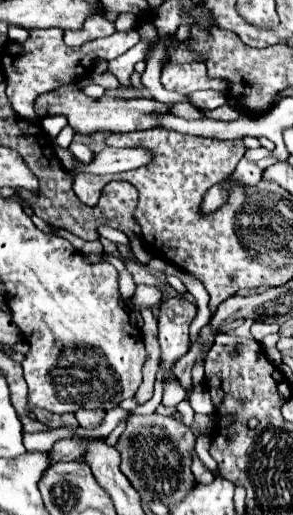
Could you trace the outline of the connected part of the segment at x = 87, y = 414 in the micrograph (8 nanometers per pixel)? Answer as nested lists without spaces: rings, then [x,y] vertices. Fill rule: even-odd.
[[[78,410],[74,416],[76,416],[76,420],[78,420],[78,424],[80,426],[84,426],[84,428],[96,428],[100,422],[102,422],[102,418],[104,418],[104,410]]]

